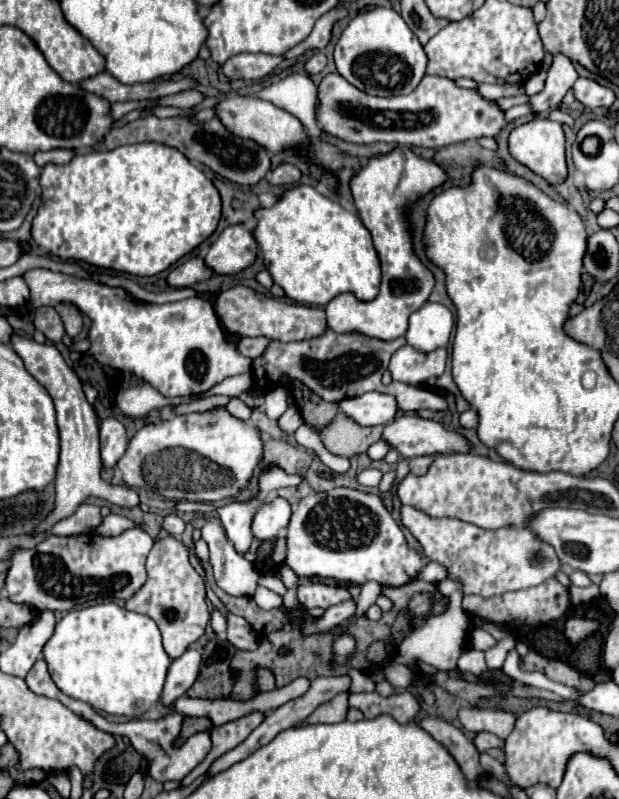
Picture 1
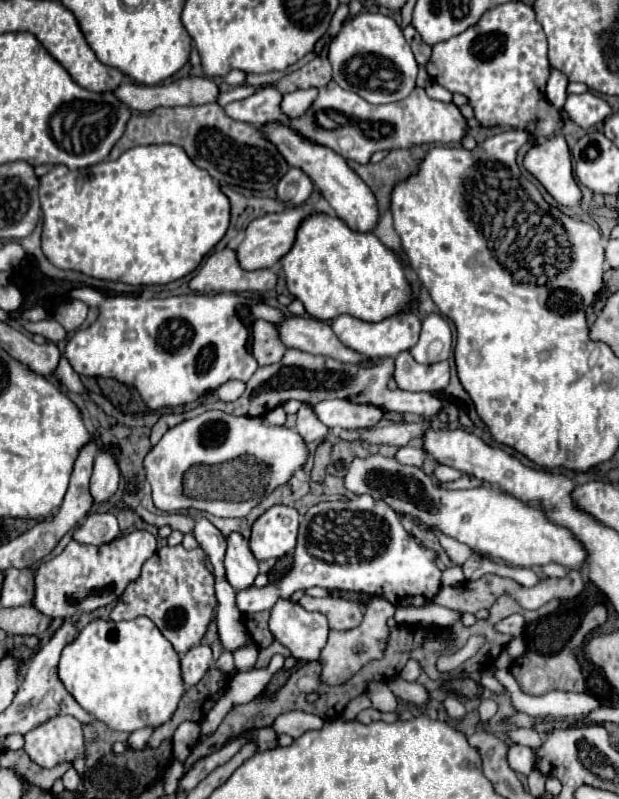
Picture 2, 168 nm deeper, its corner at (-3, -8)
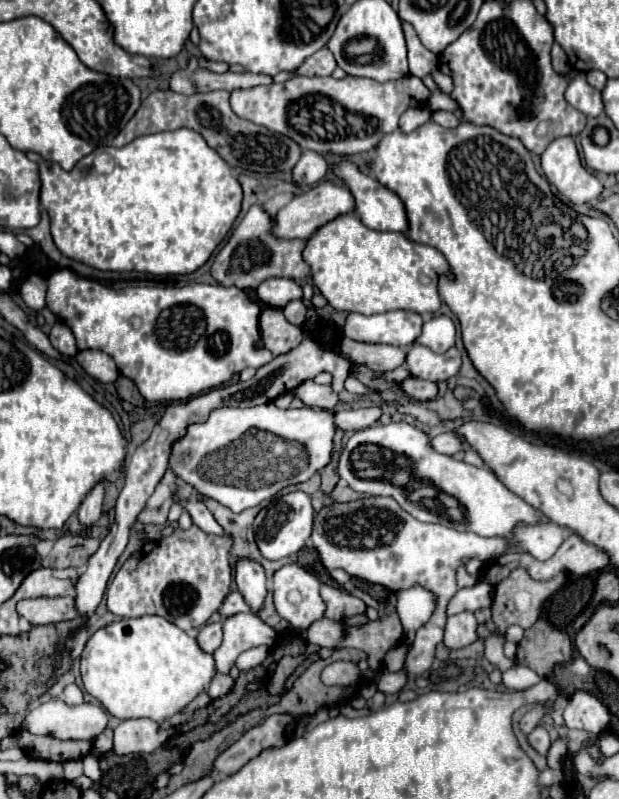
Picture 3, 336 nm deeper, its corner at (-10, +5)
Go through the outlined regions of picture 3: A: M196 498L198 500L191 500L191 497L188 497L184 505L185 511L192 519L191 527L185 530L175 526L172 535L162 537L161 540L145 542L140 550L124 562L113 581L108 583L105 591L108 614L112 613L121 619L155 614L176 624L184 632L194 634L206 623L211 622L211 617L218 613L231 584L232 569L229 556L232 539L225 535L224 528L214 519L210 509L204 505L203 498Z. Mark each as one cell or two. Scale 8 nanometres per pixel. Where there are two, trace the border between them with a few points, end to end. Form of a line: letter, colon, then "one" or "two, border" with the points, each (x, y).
A: two, border (193, 525), (195, 524), (203, 531), (213, 535), (224, 535)

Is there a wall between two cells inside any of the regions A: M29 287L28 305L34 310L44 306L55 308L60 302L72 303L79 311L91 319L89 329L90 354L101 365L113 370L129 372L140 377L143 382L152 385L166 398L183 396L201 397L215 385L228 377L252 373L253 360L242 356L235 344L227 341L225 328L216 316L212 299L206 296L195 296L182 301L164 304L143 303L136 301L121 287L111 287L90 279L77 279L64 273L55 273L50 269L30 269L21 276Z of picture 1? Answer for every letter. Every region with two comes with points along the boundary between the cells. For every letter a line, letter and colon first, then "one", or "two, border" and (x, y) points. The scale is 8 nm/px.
A: one

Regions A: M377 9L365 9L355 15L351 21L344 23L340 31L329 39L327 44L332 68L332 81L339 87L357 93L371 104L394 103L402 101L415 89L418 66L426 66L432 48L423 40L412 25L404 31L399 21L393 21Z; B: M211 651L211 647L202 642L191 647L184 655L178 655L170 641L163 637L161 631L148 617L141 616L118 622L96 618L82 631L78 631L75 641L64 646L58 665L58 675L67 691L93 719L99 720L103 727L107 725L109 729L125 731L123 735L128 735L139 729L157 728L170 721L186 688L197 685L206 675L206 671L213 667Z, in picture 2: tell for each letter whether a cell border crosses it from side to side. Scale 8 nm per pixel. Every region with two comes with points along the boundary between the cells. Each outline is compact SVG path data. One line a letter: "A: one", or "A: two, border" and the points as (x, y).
A: two, border (403, 31), (404, 39), (409, 45), (414, 60), (418, 65)
B: two, border (180, 656), (181, 674), (186, 687)

